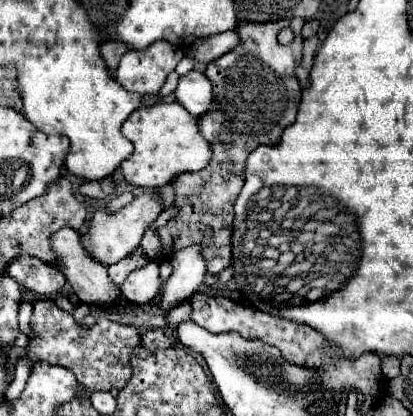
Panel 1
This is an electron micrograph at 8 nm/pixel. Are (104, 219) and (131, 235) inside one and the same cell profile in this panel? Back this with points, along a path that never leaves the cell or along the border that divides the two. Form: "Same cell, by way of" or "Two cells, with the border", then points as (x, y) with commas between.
Same cell, by way of (118, 223)

